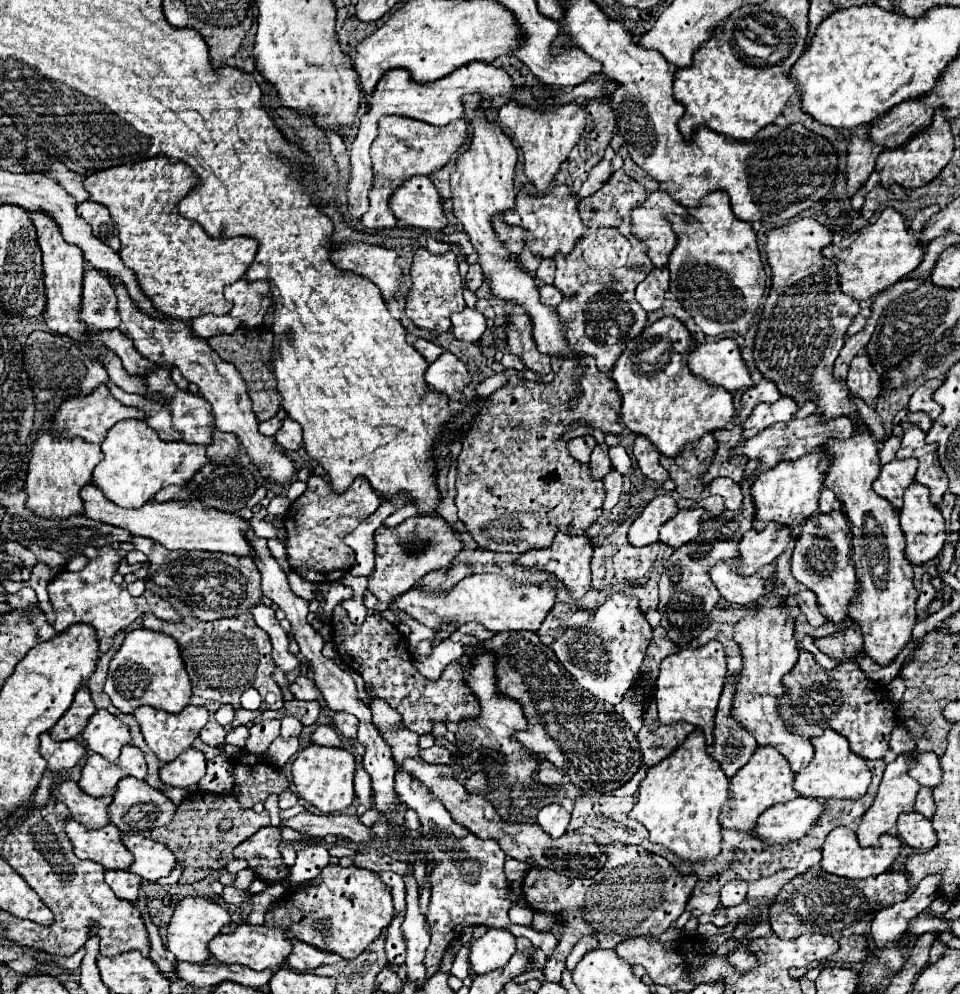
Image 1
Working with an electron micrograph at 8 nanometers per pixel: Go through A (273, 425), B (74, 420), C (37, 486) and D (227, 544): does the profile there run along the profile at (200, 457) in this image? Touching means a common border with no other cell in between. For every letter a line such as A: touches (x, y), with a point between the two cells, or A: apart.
A: apart
B: touches (117, 423)
C: touches (97, 463)
D: touches (115, 502)

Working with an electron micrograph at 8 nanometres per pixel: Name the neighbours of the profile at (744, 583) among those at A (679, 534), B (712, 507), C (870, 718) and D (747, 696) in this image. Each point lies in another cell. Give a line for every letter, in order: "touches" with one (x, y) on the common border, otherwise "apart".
A: apart
B: apart
C: apart
D: touches (765, 593)

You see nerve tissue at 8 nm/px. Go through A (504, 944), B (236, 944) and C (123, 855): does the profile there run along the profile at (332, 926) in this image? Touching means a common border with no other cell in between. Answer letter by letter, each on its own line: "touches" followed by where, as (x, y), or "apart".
A: apart
B: touches (279, 927)
C: apart

